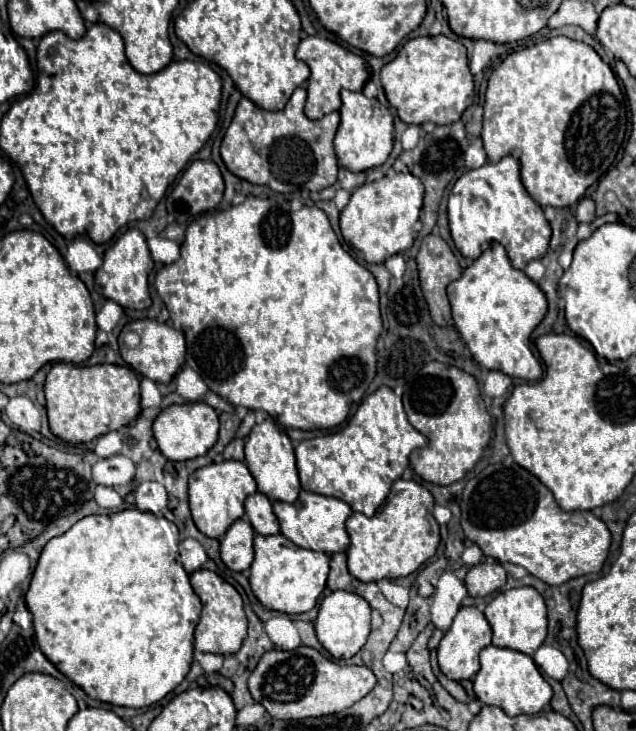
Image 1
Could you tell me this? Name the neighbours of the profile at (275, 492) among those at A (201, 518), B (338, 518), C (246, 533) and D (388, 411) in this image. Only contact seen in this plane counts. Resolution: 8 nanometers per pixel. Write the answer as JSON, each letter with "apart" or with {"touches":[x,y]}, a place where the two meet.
{"A":{"touches":[251,474]},"B":{"touches":[287,501]},"C":"apart","D":{"touches":[296,467]}}

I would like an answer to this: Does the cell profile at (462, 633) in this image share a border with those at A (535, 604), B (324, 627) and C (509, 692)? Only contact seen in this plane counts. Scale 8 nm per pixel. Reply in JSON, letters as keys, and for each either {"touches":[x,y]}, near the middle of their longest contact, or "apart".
{"A":{"touches":[490,627]},"B":"apart","C":{"touches":[479,659]}}

